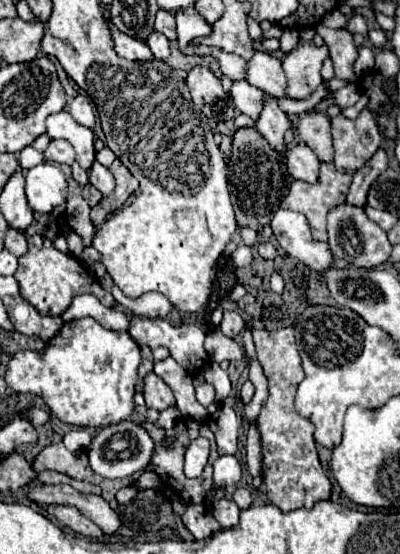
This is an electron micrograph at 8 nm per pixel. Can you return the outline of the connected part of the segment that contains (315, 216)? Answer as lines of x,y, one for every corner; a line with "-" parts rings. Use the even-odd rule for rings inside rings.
321,163
317,185
293,181
289,195
285,197
281,207
303,213
311,225
313,239
327,241
327,229
325,229
327,211
333,205
339,205
345,201
351,179
353,179
351,173
337,171
333,163

